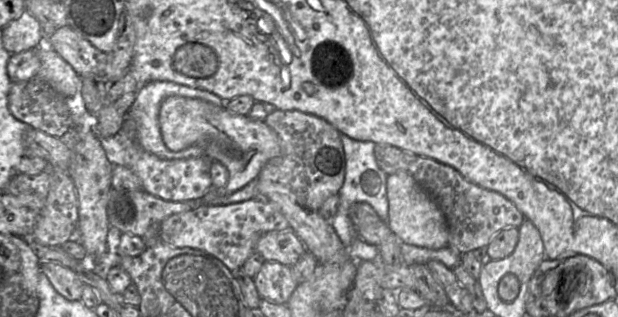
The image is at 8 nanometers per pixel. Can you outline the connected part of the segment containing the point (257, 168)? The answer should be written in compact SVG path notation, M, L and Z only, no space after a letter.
M172 96L166 98L159 111L159 126L162 140L166 147L173 152L197 147L203 151L203 156L213 162L219 162L229 172L229 180L219 193L230 195L258 178L262 168L271 159L280 153L280 142L277 134L266 125L264 121L252 120L248 116L240 116L230 113L226 105L217 106L200 98L187 98Z

